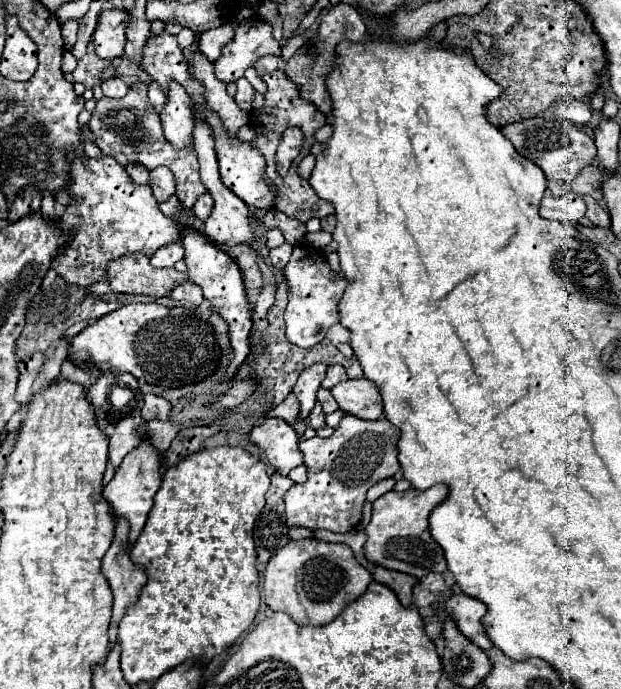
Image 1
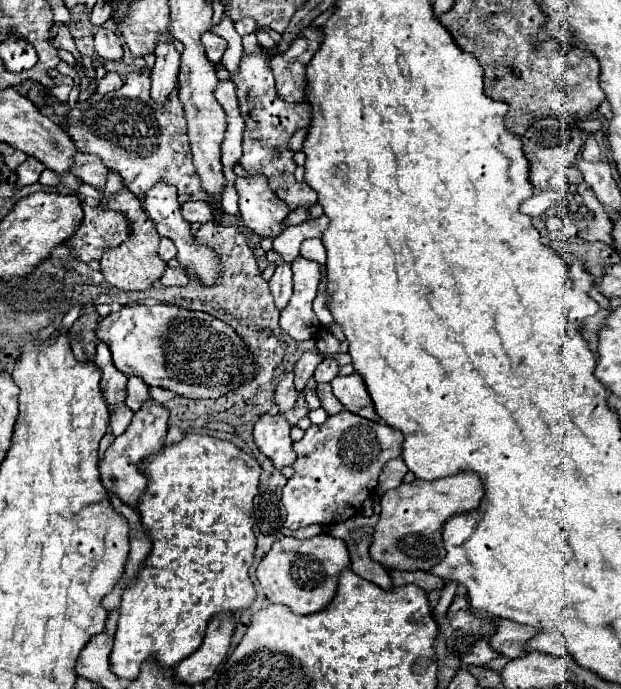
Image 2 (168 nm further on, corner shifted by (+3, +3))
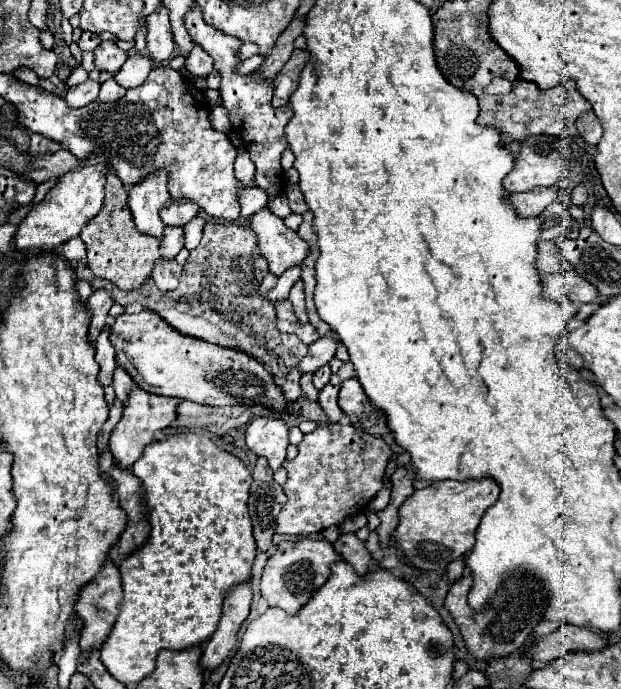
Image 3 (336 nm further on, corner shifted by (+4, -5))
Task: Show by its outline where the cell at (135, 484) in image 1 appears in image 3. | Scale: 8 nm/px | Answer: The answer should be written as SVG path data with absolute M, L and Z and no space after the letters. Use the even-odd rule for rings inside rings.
M134 385L132 395L128 405L124 407L122 419L120 423L114 427L112 437L110 437L110 453L114 457L116 467L120 469L130 469L134 465L134 461L142 455L144 447L152 441L156 441L156 435L160 431L164 431L174 419L176 419L176 405L178 401L172 397L160 397L160 395L152 395L142 391L140 387Z

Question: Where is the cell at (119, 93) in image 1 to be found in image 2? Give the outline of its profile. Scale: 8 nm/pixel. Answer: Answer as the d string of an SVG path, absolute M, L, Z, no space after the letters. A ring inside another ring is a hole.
M105 73L105 77L99 81L99 85L97 85L97 93L101 93L101 95L105 95L105 93L109 93L109 91L115 91L115 89L119 89L123 85L123 81L121 81L121 77L117 75L117 73Z

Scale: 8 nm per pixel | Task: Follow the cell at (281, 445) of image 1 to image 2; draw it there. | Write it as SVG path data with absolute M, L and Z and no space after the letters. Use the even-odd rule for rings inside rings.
M265 413L259 417L259 421L253 427L255 445L265 457L273 461L277 469L293 465L295 461L295 451L291 449L293 441L289 433L291 433L291 425L281 413L279 415Z

